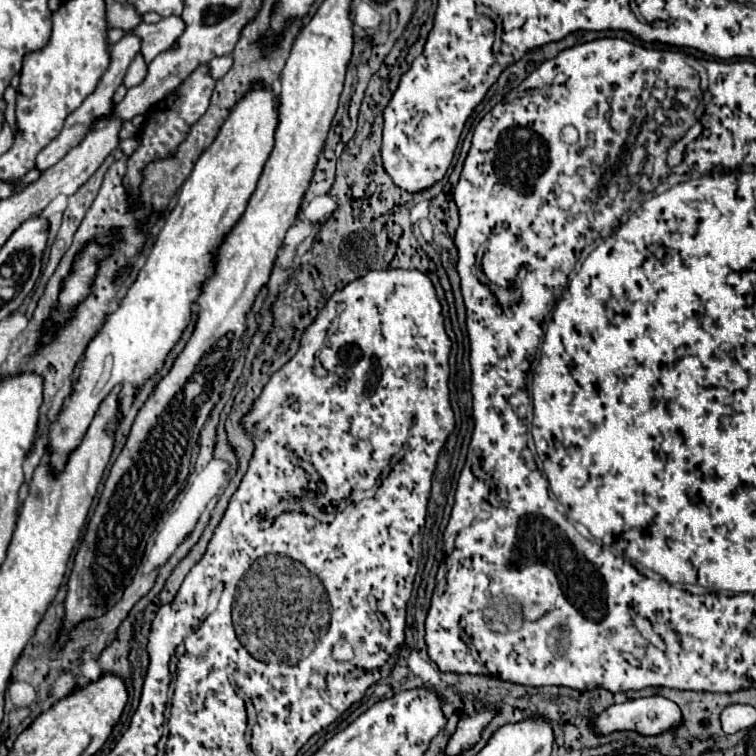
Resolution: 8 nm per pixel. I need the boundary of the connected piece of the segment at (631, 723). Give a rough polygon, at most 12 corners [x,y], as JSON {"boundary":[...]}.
{"boundary":[[663,696],[615,704],[591,722],[597,734],[645,736],[679,726],[679,706]]}

